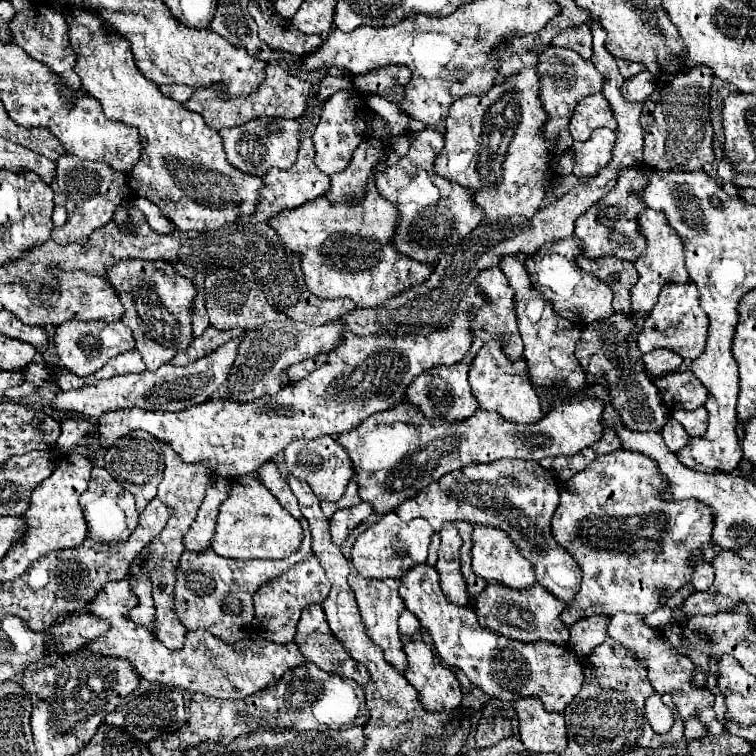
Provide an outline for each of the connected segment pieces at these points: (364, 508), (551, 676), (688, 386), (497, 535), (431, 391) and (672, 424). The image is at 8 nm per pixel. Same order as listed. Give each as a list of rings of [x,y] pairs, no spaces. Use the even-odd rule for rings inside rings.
[[[360,503],[356,507],[348,507],[348,509],[336,511],[328,519],[330,521],[332,543],[340,547],[348,539],[348,535],[352,533],[352,529],[356,529],[358,525],[362,525],[364,521],[368,521],[370,515],[372,515],[372,507],[368,503]]]
[[[426,563],[424,565],[416,565],[398,583],[400,583],[400,587],[398,587],[400,589],[400,597],[404,599],[406,609],[412,611],[418,617],[418,621],[422,623],[422,627],[428,629],[428,633],[434,639],[436,653],[440,655],[444,665],[460,669],[486,695],[490,695],[494,699],[500,699],[500,701],[508,701],[508,703],[512,703],[516,699],[516,693],[520,697],[532,697],[534,695],[534,697],[540,697],[540,701],[544,703],[544,707],[548,711],[562,713],[566,709],[566,705],[570,703],[570,699],[574,699],[576,691],[582,689],[582,683],[584,683],[582,665],[578,663],[576,655],[568,647],[556,647],[556,645],[544,643],[544,641],[520,643],[520,641],[508,639],[504,635],[496,635],[494,631],[488,631],[488,629],[480,627],[474,609],[452,605],[452,601],[446,599],[446,595],[440,589],[438,573],[436,573],[434,567],[430,567]]]
[[[676,371],[656,381],[656,387],[666,407],[674,409],[698,409],[708,399],[708,389],[702,387],[700,379],[692,371]]]
[[[474,525],[474,535],[472,535],[474,547],[472,547],[472,571],[486,579],[488,583],[500,583],[504,587],[512,589],[528,589],[536,585],[534,569],[532,565],[520,555],[512,539],[498,527],[486,527],[486,525]]]
[[[462,361],[462,363],[450,365],[450,367],[444,365],[444,367],[424,371],[408,387],[406,401],[412,403],[414,407],[418,407],[424,413],[424,417],[428,417],[428,419],[442,419],[448,423],[458,423],[458,421],[472,417],[480,405],[476,403],[476,397],[470,391],[468,369],[470,369],[470,363]]]
[[[668,417],[668,423],[666,423],[664,429],[662,429],[662,437],[664,437],[666,445],[668,445],[674,453],[676,453],[678,449],[682,449],[684,445],[688,445],[688,441],[690,441],[688,433],[684,431],[684,427],[682,427],[678,421],[674,421],[672,417]]]

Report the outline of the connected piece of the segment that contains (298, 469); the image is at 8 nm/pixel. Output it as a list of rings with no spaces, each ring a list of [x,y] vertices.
[[[322,435],[310,441],[298,439],[290,443],[284,453],[286,453],[288,471],[300,481],[306,481],[320,501],[338,501],[348,487],[348,481],[354,477],[354,469],[348,453],[330,435]]]

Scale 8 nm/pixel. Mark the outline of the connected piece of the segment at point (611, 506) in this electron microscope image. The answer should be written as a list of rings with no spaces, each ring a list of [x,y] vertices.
[[[618,449],[614,453],[600,455],[584,471],[572,475],[568,481],[558,483],[558,487],[560,505],[552,517],[552,535],[556,543],[560,543],[582,569],[580,591],[576,593],[574,603],[560,615],[566,625],[574,625],[578,619],[592,615],[612,617],[620,611],[646,617],[666,605],[666,601],[678,589],[690,583],[690,575],[694,571],[694,555],[700,555],[704,563],[712,563],[712,559],[718,555],[712,543],[712,507],[696,499],[662,499],[666,479],[660,475],[656,461],[644,453]]]

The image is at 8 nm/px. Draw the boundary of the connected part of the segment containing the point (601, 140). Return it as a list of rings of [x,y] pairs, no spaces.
[[[596,129],[588,141],[576,141],[572,145],[574,155],[574,175],[578,179],[588,179],[608,165],[612,157],[616,135],[612,129]]]

